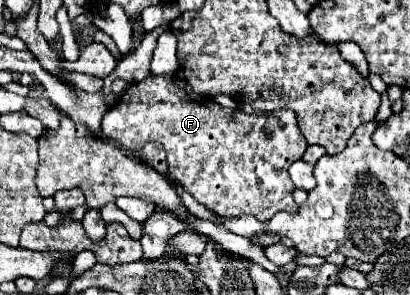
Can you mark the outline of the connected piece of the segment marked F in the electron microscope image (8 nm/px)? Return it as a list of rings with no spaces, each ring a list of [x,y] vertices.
[[[151,73],[143,81],[129,83],[129,87],[117,99],[119,103],[115,103],[109,113],[105,113],[101,131],[105,139],[113,141],[135,157],[141,157],[141,145],[149,141],[161,143],[167,153],[167,177],[177,181],[177,185],[181,185],[201,205],[213,209],[225,219],[253,215],[255,219],[265,221],[281,211],[297,213],[299,205],[293,201],[295,185],[287,169],[293,161],[303,157],[307,141],[297,127],[295,113],[291,109],[277,109],[273,113],[245,115],[241,111],[223,109],[211,97],[195,97],[191,93],[193,91],[185,79]]]

